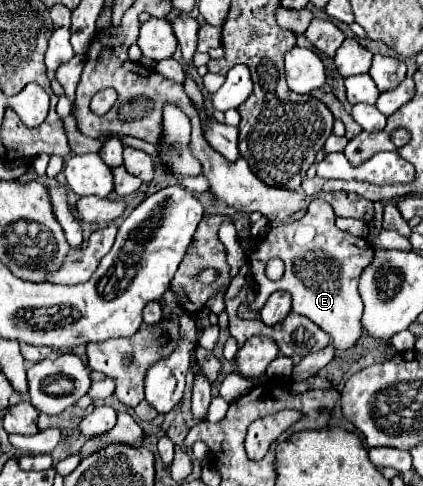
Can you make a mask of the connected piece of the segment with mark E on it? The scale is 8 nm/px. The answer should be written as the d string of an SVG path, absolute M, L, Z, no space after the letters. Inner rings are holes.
M313 200L303 220L269 228L267 236L257 240L249 252L251 274L257 284L257 296L249 308L259 312L273 292L285 290L293 296L293 312L307 316L321 330L325 330L331 336L335 350L349 350L355 346L363 332L363 302L357 286L361 272L373 262L373 256L375 250L365 238L341 232L335 226L335 214L329 202ZM269 256L279 256L285 262L285 274L277 282L265 276L265 264Z

